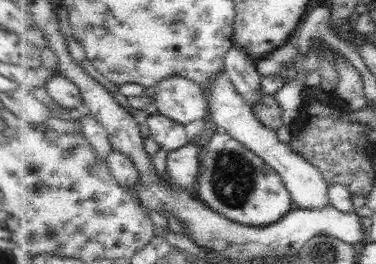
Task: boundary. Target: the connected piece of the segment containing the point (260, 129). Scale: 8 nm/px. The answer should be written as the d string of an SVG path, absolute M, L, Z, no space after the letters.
M225 72L220 73L218 77L214 77L208 86L211 90L208 93L210 111L218 130L229 132L234 138L241 140L250 150L266 159L270 166L280 172L286 186L288 186L290 192L293 192L293 200L300 208L328 208L333 204L330 196L331 184L326 180L322 170L301 153L295 151L292 145L288 144L287 146L286 142L282 143L277 130L270 128L260 120L254 105L238 92L236 85L230 81Z

